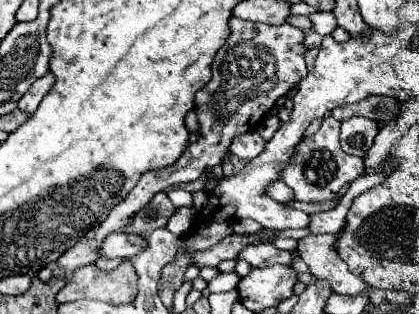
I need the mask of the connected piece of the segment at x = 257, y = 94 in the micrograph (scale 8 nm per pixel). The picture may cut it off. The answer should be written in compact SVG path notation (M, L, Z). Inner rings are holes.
M236 17L230 21L230 29L232 29L232 35L216 53L216 59L212 65L214 77L200 93L196 93L196 115L200 121L198 141L192 143L188 151L172 167L142 175L138 185L124 199L124 203L120 203L114 211L110 211L108 219L100 225L96 239L86 241L86 243L84 239L78 241L56 261L58 269L64 271L64 279L70 279L76 269L96 263L100 259L98 247L102 245L102 239L108 237L110 233L124 231L130 225L130 219L144 205L148 205L150 199L158 191L170 189L180 183L196 181L202 173L206 173L208 167L220 165L224 153L228 153L228 143L232 141L232 137L256 129L258 121L262 121L264 115L272 111L272 107L276 105L276 99L286 95L308 73L306 63L304 63L304 33L300 29L288 23L284 27L272 27L272 25L252 23L252 21L244 21Z

